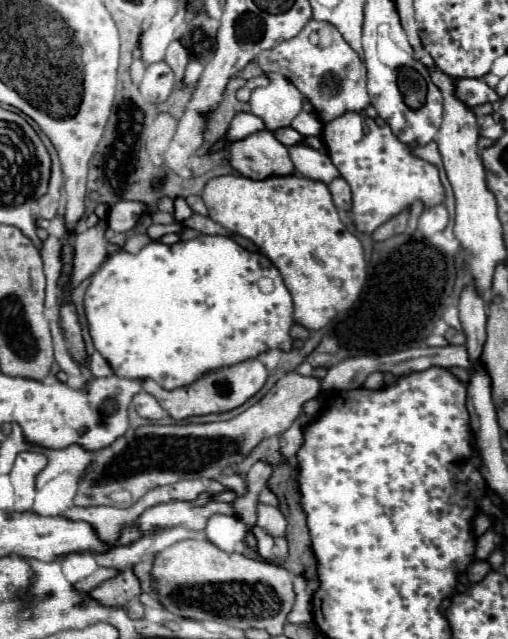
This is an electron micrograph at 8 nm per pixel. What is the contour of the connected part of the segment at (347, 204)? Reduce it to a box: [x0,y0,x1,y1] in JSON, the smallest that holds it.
[329,177,351,211]

